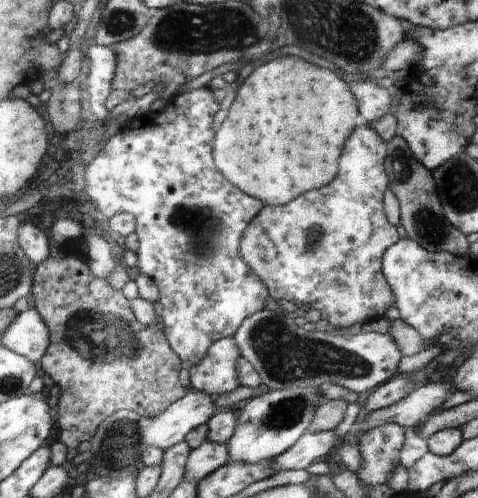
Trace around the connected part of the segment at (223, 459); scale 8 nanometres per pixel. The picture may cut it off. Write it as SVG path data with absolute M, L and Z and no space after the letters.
M206 439L202 446L191 449L184 470L184 479L188 482L204 480L211 472L218 470L229 461L228 445L216 444Z

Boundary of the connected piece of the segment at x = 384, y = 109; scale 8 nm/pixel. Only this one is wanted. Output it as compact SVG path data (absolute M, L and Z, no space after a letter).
M375 80L354 82L354 84L350 84L350 90L352 90L354 98L358 100L360 114L368 122L374 122L388 114L392 105L392 97L388 90L381 87Z

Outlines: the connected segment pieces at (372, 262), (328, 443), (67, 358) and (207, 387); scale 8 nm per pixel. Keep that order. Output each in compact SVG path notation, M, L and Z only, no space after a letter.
M362 126L356 128L352 132L352 136L346 140L344 144L346 148L342 150L342 156L340 156L340 170L338 170L338 178L332 180L332 184L320 188L320 190L312 190L312 192L306 192L298 198L294 198L290 204L284 204L284 206L264 205L262 210L250 220L250 224L246 226L246 230L242 232L242 240L240 240L240 256L242 260L246 261L246 264L250 265L254 274L262 280L262 284L266 286L269 292L269 296L279 300L290 300L295 304L304 308L308 305L308 308L316 308L320 311L322 318L329 320L330 329L341 331L348 328L354 328L354 324L366 324L369 320L378 320L384 317L386 310L393 306L396 302L394 298L394 292L390 288L385 276L382 274L381 260L383 254L390 248L395 242L398 242L398 232L396 227L391 225L386 219L382 206L383 194L388 188L388 176L384 172L384 159L386 158L386 142L377 136L376 132L372 128Z
M335 430L306 431L298 438L298 442L294 446L270 462L270 474L278 474L285 470L306 469L314 462L314 459L326 456L339 442Z
M45 228L45 232L49 237L50 252L48 258L44 262L38 264L38 270L34 275L34 296L30 299L31 306L40 313L42 317L42 322L46 324L46 328L49 328L49 348L45 352L44 358L41 359L39 364L41 375L45 375L53 384L56 384L60 389L59 400L56 406L56 420L58 421L58 426L60 426L60 437L58 440L62 441L70 450L72 455L77 452L78 446L86 440L90 441L97 432L97 428L101 426L101 422L108 419L109 416L116 414L121 410L130 410L132 412L141 413L142 416L156 416L160 412L164 412L166 408L170 406L173 402L180 400L185 395L185 387L180 383L178 378L181 369L181 360L176 355L176 352L172 350L171 346L168 344L168 339L164 334L161 325L154 324L154 326L144 326L136 320L136 315L132 312L131 302L124 295L121 290L116 290L110 286L107 278L98 278L90 270L88 266L88 261L86 256L84 257L78 251L76 251L74 242L62 244L62 246L56 246L52 241L50 236L50 229Z
M233 337L215 340L206 356L198 364L188 368L192 388L212 396L227 394L238 388L238 356L240 351Z

